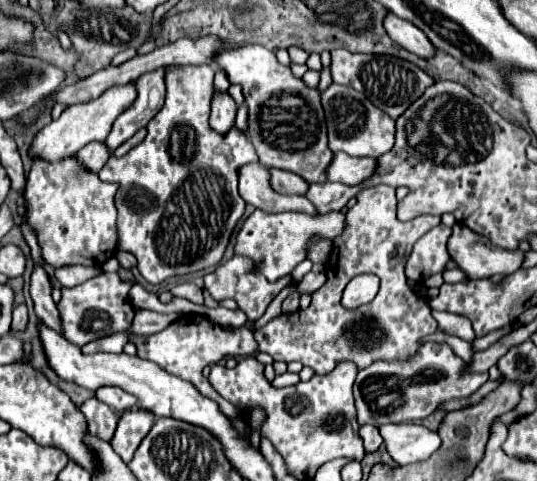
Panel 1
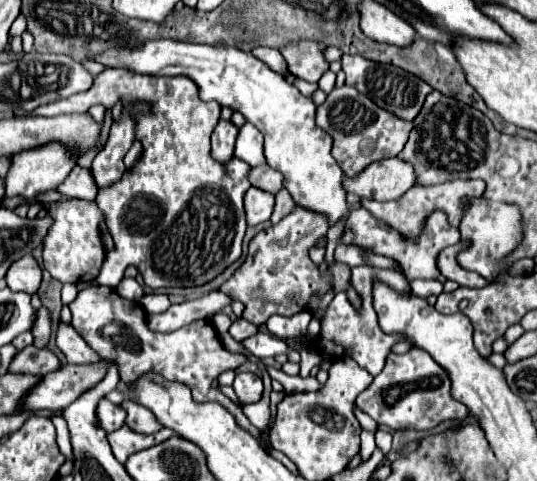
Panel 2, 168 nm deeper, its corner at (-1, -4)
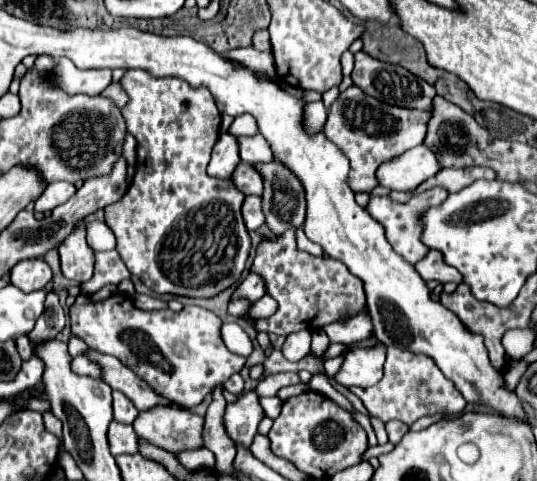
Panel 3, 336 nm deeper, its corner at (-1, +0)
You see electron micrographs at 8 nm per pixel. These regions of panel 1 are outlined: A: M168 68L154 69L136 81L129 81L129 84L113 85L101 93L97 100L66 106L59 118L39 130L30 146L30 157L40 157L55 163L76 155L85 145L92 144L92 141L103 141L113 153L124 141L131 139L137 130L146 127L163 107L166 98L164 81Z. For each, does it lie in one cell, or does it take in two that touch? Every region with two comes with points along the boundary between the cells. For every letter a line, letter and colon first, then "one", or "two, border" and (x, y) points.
A: two, border (136, 81), (134, 101), (114, 120), (104, 142)

